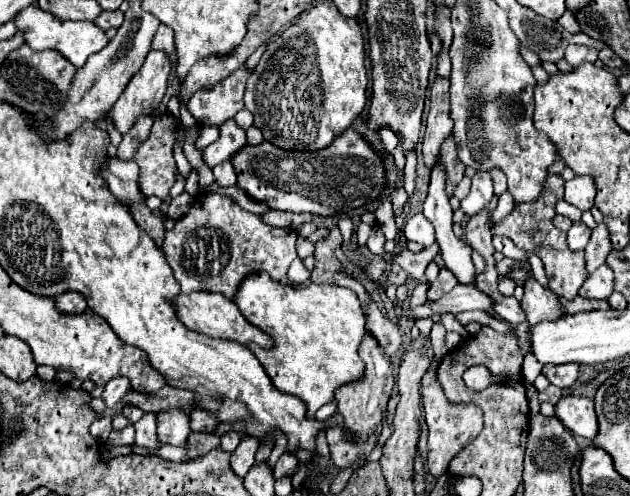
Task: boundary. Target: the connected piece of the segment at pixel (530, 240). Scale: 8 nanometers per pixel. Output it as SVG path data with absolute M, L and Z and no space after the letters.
M548 176L546 182L542 184L542 194L538 196L538 200L530 204L514 204L514 210L504 220L492 222L492 234L510 238L522 250L534 250L534 254L544 262L544 270L550 280L550 290L556 296L572 300L578 296L578 290L586 280L586 266L584 266L586 262L584 262L584 250L572 252L566 244L566 234L552 224L552 218L556 216L554 204L562 194L564 194L564 180L560 176Z

